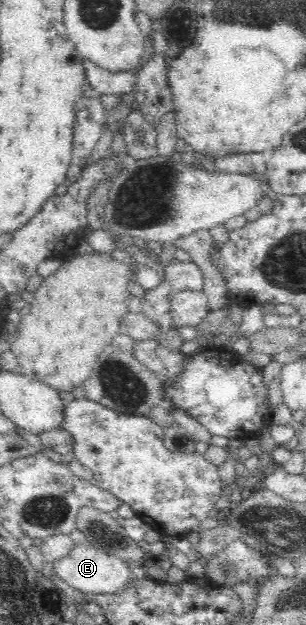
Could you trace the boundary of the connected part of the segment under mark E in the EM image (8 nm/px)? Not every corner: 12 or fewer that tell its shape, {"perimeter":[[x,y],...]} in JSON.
{"perimeter":[[88,542],[54,563],[56,576],[86,594],[113,594],[132,566]]}

